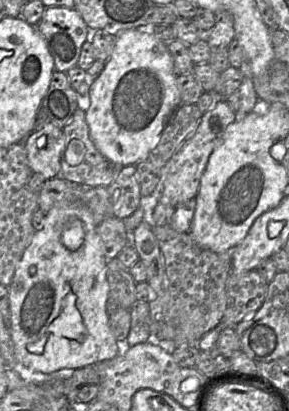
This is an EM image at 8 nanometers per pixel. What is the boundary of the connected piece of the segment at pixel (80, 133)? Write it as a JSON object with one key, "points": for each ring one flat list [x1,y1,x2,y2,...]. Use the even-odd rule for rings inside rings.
{"points":[[77,108,62,130,65,143,61,154,61,177,68,181,91,187,108,187,114,181,122,167,107,160,98,151,90,138,85,112]]}

